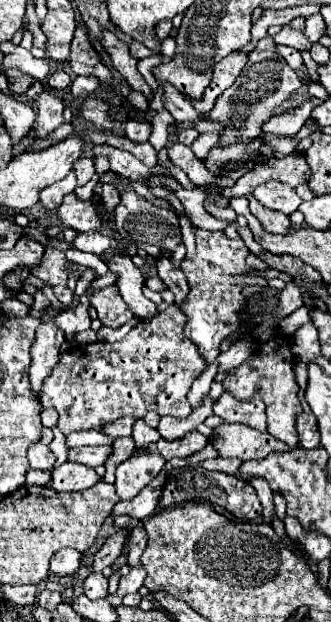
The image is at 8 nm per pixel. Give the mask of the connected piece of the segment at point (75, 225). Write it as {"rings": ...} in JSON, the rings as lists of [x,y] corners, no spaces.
{"rings":[[[96,183],[90,201],[80,201],[76,193],[68,193],[62,205],[56,209],[56,215],[64,227],[70,227],[78,233],[102,231],[108,227],[108,217],[100,213],[102,211],[100,199],[102,199],[102,183]]]}

